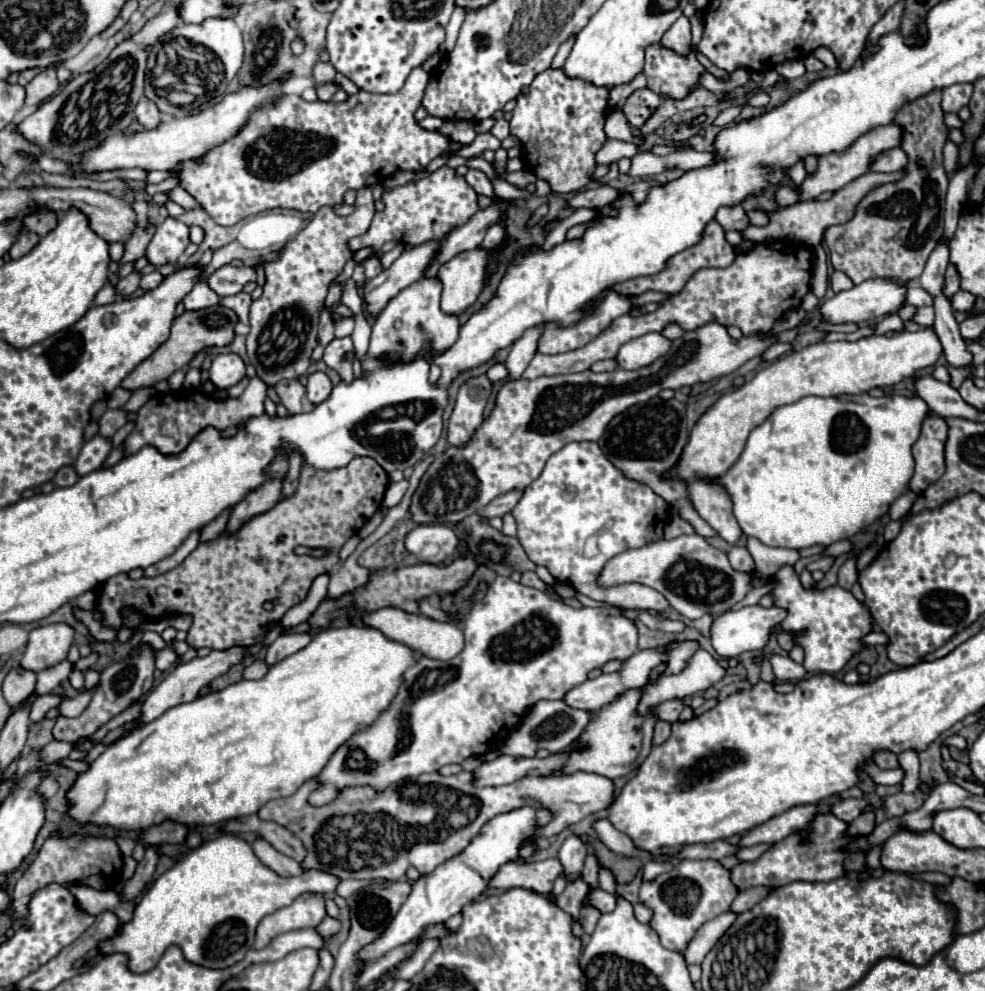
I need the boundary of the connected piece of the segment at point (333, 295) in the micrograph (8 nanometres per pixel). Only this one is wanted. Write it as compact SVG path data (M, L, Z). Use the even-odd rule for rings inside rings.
M334 283L334 285L330 287L330 291L328 291L328 297L326 297L326 307L328 307L330 313L332 313L332 319L338 319L338 317L340 317L338 313L332 311L332 305L334 305L336 301L340 301L340 295L342 295L342 283Z

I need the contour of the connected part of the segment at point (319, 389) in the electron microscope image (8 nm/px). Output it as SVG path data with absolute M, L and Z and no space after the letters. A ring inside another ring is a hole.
M314 371L308 375L306 379L306 399L310 399L310 403L320 403L324 401L332 391L332 381L326 377L326 373L322 371Z

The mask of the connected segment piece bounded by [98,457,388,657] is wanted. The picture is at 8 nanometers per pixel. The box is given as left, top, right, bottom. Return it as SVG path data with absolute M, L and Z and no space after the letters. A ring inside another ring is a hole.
M356 457L356 459L350 461L348 467L344 467L344 469L334 469L334 471L316 471L316 469L312 469L312 467L304 467L304 469L302 469L302 475L300 475L300 485L298 485L298 489L296 489L296 493L294 493L292 497L280 499L270 511L266 511L266 513L262 513L262 515L256 515L256 517L250 519L238 533L232 533L232 535L222 533L218 539L214 539L214 541L210 541L210 543L200 543L200 545L198 545L178 567L174 567L172 571L162 573L162 575L156 575L156 577L142 577L142 579L138 579L138 581L132 581L128 575L116 575L116 577L108 579L108 581L104 583L104 587L102 587L102 591L100 591L100 597L98 597L98 609L104 613L102 623L120 629L120 627L122 627L120 609L126 607L128 603L130 603L132 607L140 609L140 613L144 613L148 621L158 621L158 619L162 619L166 613L190 613L190 615L194 617L194 623L192 623L192 627L190 627L190 631L188 631L188 639L186 639L186 643L188 643L190 647L194 647L194 649L208 647L208 649L216 649L216 651L226 651L226 649L230 649L230 647L242 647L244 653L246 653L246 657L252 657L252 655L256 655L256 653L262 649L264 635L266 635L266 631L270 629L270 625L272 625L274 621L278 621L290 607L302 603L302 601L306 599L310 587L312 587L312 581L314 581L318 575L322 575L322 573L330 573L332 567L340 561L338 553L340 553L342 545L344 545L352 535L356 535L356 533L360 531L360 527L364 525L364 521L368 521L368 519L376 513L376 509L378 509L380 503L382 503L382 497L384 497L386 487L388 487L388 473L386 473L374 459L370 459L370 457ZM298 545L322 547L322 549L328 549L328 555L322 557L322 559L314 559L314 557L310 557L310 555L296 555L294 549L296 549ZM266 599L276 599L276 607L274 607L272 611L266 611L266 609L264 609L264 601L266 601Z

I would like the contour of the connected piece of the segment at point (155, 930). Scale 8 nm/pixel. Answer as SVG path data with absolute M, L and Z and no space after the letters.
M226 833L190 851L172 869L168 869L162 877L158 877L154 885L148 889L148 893L144 893L144 897L136 905L134 919L130 923L120 925L116 937L102 941L100 951L126 953L130 957L130 969L134 973L144 973L158 963L158 959L170 945L178 945L188 961L210 969L226 969L242 961L246 951L254 945L254 931L264 915L290 905L302 893L322 893L322 895L334 893L338 883L340 879L326 871L304 871L300 877L284 879L274 871L270 871L266 865L262 865L254 855L252 847L244 839Z

